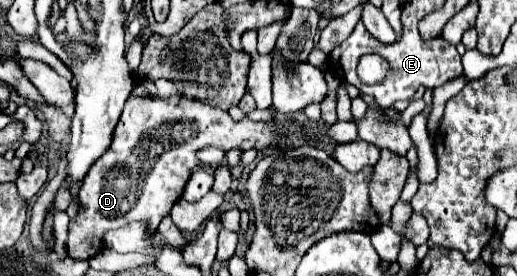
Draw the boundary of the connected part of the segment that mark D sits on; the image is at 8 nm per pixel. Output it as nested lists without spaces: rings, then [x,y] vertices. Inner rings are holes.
[[[137,98],[125,102],[121,122],[113,130],[113,146],[91,166],[79,192],[79,212],[69,222],[67,254],[75,260],[89,260],[103,248],[103,234],[111,228],[121,228],[127,222],[145,220],[157,228],[161,218],[183,194],[183,188],[201,164],[197,152],[207,146],[217,146],[223,152],[233,148],[269,148],[271,144],[287,142],[293,148],[317,144],[315,134],[299,122],[253,122],[243,118],[233,122],[225,110],[187,98]]]

